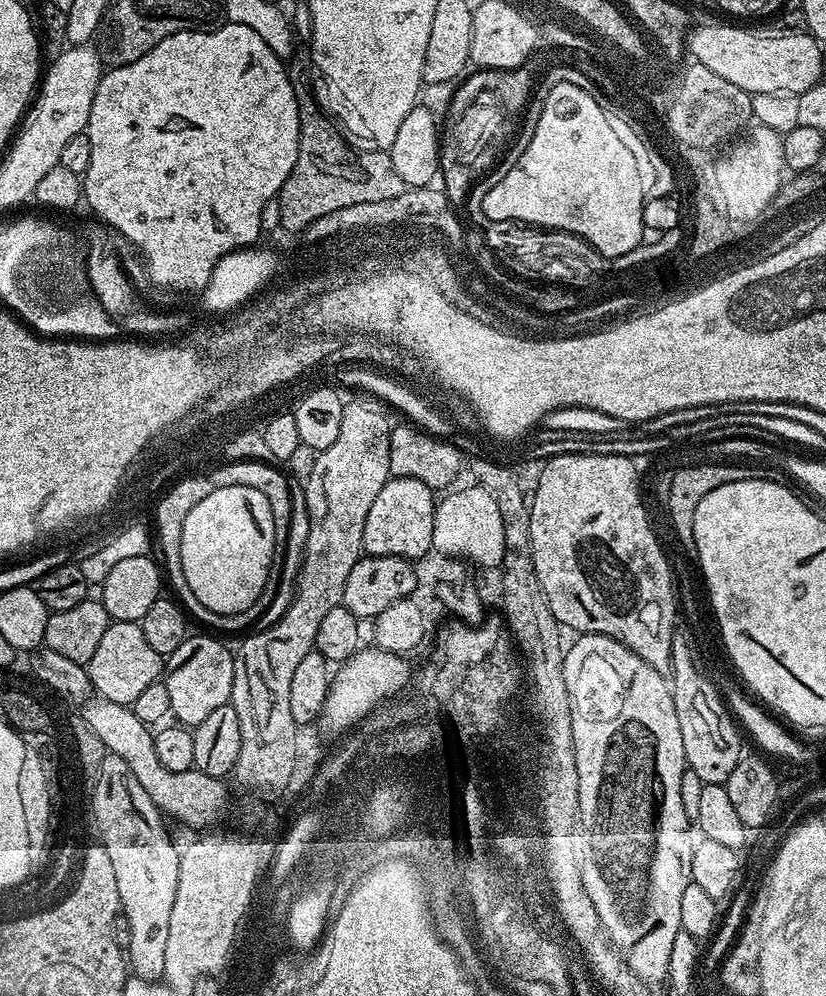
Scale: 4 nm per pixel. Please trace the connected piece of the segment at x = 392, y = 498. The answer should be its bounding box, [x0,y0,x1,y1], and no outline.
[362,476,437,561]

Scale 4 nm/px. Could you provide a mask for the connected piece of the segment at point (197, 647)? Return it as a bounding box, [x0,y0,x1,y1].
[162,634,236,726]

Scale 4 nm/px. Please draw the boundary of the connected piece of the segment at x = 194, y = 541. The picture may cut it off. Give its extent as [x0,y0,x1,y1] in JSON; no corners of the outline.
[180,486,277,616]

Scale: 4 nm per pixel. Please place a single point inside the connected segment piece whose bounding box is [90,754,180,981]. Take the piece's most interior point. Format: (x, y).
(131, 828)

